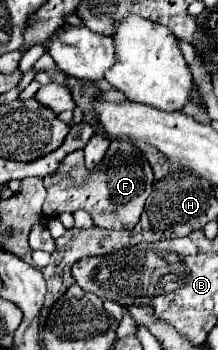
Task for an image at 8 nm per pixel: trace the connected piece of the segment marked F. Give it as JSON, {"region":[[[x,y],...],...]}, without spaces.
{"region":[[[112,140],[100,166],[96,166],[90,172],[86,182],[84,182],[84,152],[82,150],[68,154],[62,160],[60,168],[56,170],[56,174],[50,174],[44,178],[48,196],[44,200],[42,212],[46,218],[54,218],[60,212],[86,210],[92,216],[94,224],[100,228],[130,230],[140,220],[146,198],[152,192],[152,184],[154,184],[152,168],[146,162],[144,154],[136,150],[130,142]]]}

